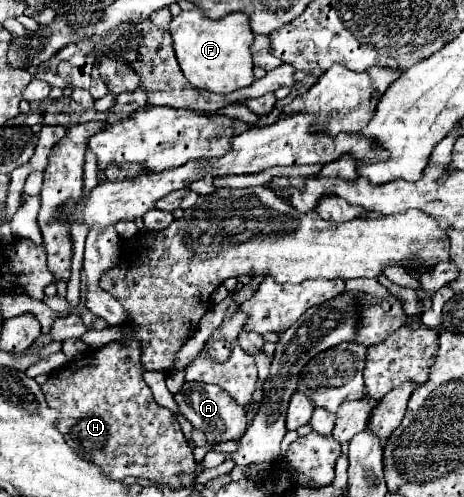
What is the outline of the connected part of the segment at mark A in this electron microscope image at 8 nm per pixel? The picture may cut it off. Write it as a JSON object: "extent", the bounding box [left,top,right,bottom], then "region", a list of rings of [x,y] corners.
{"extent":[173,382,247,444],"region":[[[185,382],[177,394],[173,394],[179,412],[193,424],[195,430],[201,430],[207,436],[209,444],[215,442],[227,442],[227,440],[239,440],[247,430],[247,418],[245,410],[237,406],[237,402],[219,386],[207,386],[197,382]]]}

